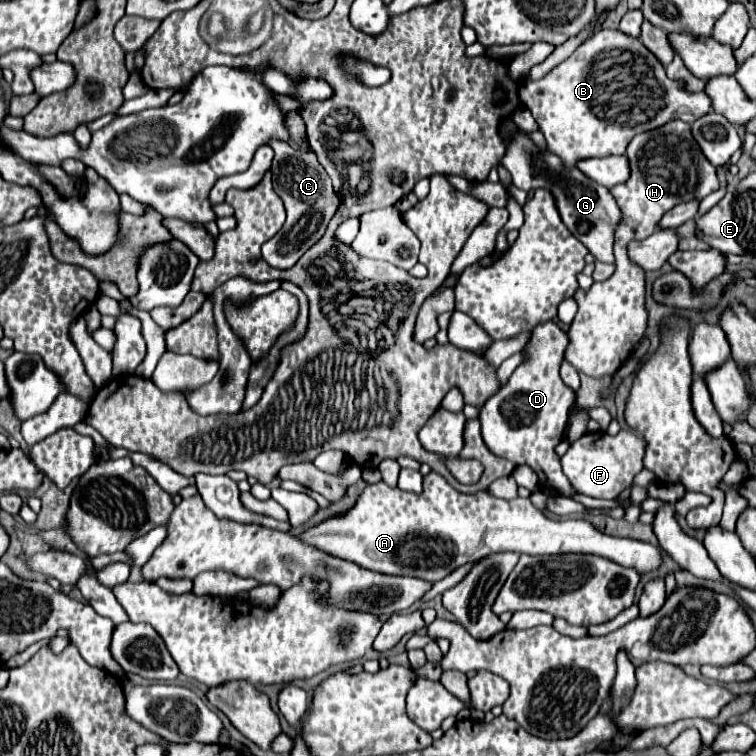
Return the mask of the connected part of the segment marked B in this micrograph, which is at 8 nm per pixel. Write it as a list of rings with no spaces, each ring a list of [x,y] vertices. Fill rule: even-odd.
[[[601,29],[591,39],[581,43],[569,59],[553,67],[545,77],[533,81],[527,79],[519,87],[521,103],[535,117],[539,131],[545,135],[547,149],[559,155],[565,165],[575,167],[575,161],[587,157],[609,157],[623,155],[629,141],[643,131],[651,131],[659,125],[669,123],[671,119],[681,119],[685,123],[693,123],[711,109],[709,97],[701,93],[685,93],[681,85],[671,81],[665,75],[665,67],[645,49],[639,39],[633,39],[615,29]],[[605,51],[605,57],[595,57]]]

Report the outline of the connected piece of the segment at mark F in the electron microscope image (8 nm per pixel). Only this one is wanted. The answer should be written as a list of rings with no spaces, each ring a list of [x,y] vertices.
[[[595,431],[585,433],[585,437],[573,441],[569,451],[561,457],[561,465],[575,493],[583,493],[597,499],[615,499],[631,487],[633,477],[643,469],[643,455],[645,441],[633,431],[619,431],[619,435],[615,437],[603,431]]]

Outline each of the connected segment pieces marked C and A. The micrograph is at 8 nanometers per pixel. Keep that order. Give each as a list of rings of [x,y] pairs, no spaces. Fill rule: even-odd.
[[[273,141],[273,151],[275,151],[275,159],[271,165],[273,189],[285,203],[287,221],[283,229],[269,243],[263,245],[263,257],[271,267],[289,269],[311,245],[315,245],[317,233],[325,233],[327,223],[335,215],[341,201],[333,191],[329,175],[317,161],[315,153],[299,153],[281,141]],[[313,229],[317,229],[317,233],[313,233]]]
[[[437,473],[425,477],[423,493],[419,495],[399,491],[399,487],[389,487],[383,481],[367,485],[347,513],[329,517],[303,531],[299,541],[369,571],[409,575],[431,583],[445,579],[457,567],[501,551],[529,555],[591,553],[609,557],[619,565],[635,567],[639,573],[653,571],[661,563],[659,547],[655,545],[605,535],[587,519],[553,521],[535,509],[529,499],[505,501],[491,497],[489,491],[463,495]]]

